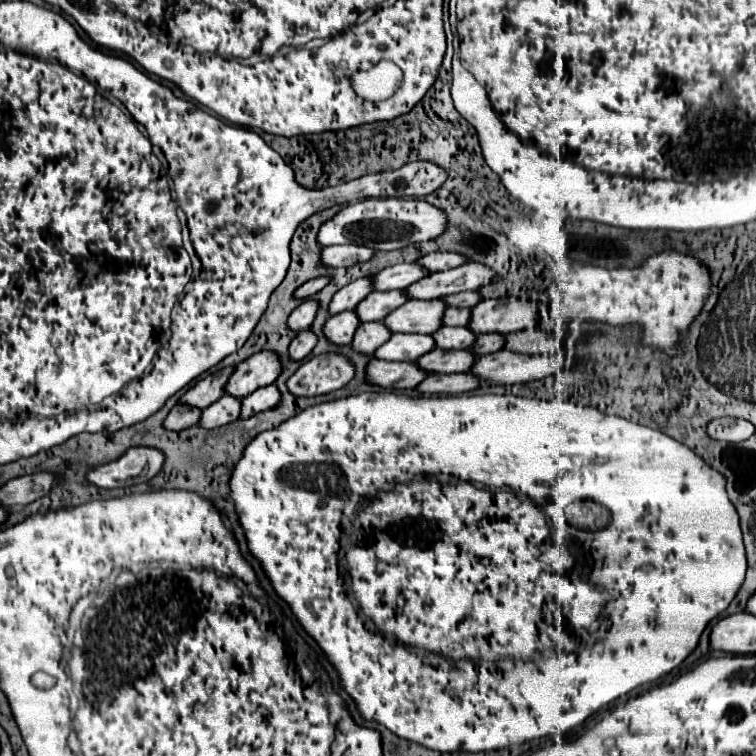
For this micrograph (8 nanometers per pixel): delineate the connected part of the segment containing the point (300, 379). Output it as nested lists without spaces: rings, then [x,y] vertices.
[[[327,352],[303,362],[301,368],[287,380],[287,388],[295,396],[329,394],[343,388],[355,376],[355,364],[341,354]]]

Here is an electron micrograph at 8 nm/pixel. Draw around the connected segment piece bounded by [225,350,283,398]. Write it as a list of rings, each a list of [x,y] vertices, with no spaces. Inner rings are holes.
[[[257,352],[235,366],[235,374],[227,382],[227,394],[245,398],[261,386],[273,384],[281,374],[281,360],[275,352]]]

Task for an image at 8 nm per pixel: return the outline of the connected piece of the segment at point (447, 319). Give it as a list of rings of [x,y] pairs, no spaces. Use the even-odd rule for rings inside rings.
[[[447,308],[447,314],[443,316],[445,326],[467,326],[469,322],[471,322],[469,308]]]

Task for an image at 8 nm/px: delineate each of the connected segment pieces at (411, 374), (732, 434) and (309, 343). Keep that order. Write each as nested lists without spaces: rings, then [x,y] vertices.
[[[373,358],[367,366],[367,378],[371,384],[383,388],[417,388],[429,374],[415,362],[387,362]]]
[[[715,418],[709,422],[709,436],[725,442],[741,442],[755,434],[755,426],[745,418]]]
[[[307,328],[303,332],[297,332],[297,336],[293,338],[293,342],[289,346],[289,354],[293,360],[303,360],[305,356],[311,354],[315,344],[317,344],[317,334],[311,332],[311,328]]]

